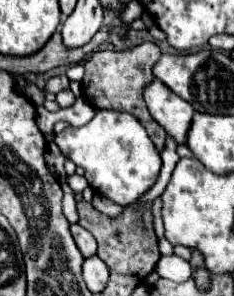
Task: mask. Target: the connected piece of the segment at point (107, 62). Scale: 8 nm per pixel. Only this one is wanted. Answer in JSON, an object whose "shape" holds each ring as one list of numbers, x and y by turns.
{"shape":[[144,41,144,43,140,43,132,49,126,49,126,51,96,51,84,63,86,75,82,81,84,95,92,107,114,109,120,113,134,115,142,123,142,127,146,129,146,133,150,135,150,139,154,141,158,151,164,147,166,131,152,119,152,115,142,99,142,89,152,79,152,67,160,59,160,55,162,55,160,47,152,41]]}

